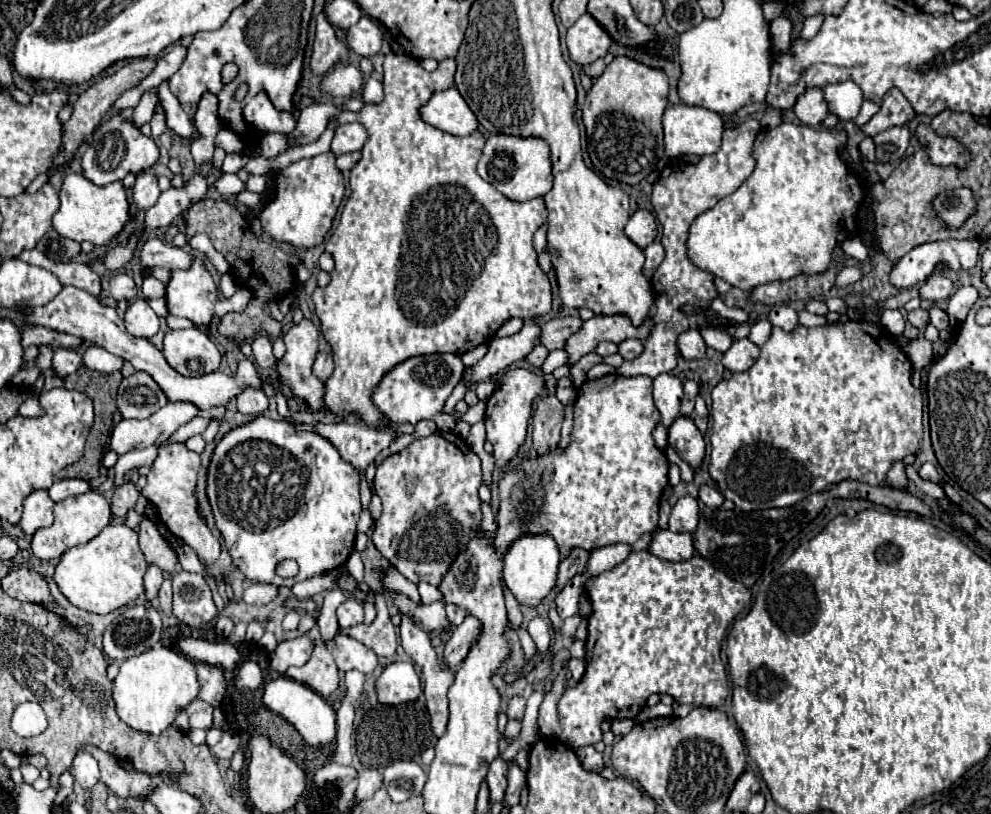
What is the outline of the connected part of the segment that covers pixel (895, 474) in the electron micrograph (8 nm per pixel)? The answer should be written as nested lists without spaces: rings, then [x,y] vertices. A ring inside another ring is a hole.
[[[895,462],[891,466],[891,470],[887,472],[887,484],[893,488],[905,488],[907,484],[907,476],[905,476],[905,466],[903,462]]]

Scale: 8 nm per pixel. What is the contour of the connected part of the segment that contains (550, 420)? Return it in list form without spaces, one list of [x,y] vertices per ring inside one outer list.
[[[543,396],[533,414],[533,444],[537,452],[547,452],[559,444],[563,404],[555,396]]]

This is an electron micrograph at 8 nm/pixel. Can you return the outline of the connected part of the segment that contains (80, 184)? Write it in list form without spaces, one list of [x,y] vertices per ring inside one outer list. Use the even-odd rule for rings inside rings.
[[[69,174],[63,180],[61,206],[53,216],[53,228],[75,242],[91,242],[95,246],[107,246],[121,234],[129,222],[129,200],[121,182],[113,182],[105,188],[97,188],[83,174]]]

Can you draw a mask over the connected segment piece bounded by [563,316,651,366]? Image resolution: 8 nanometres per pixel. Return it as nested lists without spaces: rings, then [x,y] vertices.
[[[595,316],[587,322],[583,322],[581,330],[575,332],[567,342],[565,342],[565,352],[569,356],[567,366],[573,366],[581,356],[589,354],[595,350],[595,346],[603,340],[609,342],[623,342],[625,338],[641,338],[649,336],[651,330],[651,320],[641,324],[641,328],[633,328],[629,324],[627,316]]]

